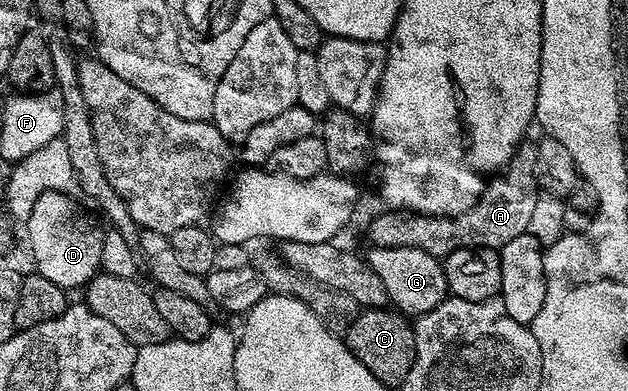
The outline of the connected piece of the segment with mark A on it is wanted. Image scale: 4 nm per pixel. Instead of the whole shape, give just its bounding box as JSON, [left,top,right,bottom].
[370,139,540,259]

